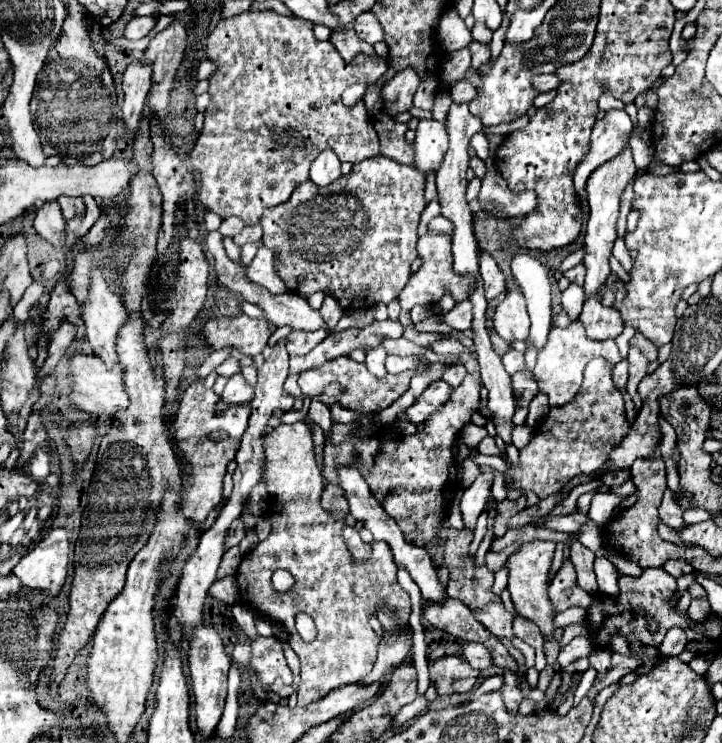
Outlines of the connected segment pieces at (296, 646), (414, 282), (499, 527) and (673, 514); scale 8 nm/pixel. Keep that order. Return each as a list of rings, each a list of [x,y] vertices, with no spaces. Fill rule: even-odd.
[[[295,422],[295,424],[277,426],[271,434],[263,438],[263,448],[265,448],[265,466],[263,466],[261,482],[267,486],[271,508],[277,508],[277,510],[269,518],[271,534],[263,542],[259,542],[251,550],[251,554],[243,558],[237,570],[237,586],[239,586],[241,598],[245,602],[249,598],[251,608],[255,608],[257,614],[267,616],[275,624],[283,624],[283,628],[289,632],[291,648],[295,650],[295,654],[299,654],[299,660],[301,660],[301,684],[297,688],[297,704],[309,706],[311,702],[335,690],[337,686],[359,682],[373,668],[373,662],[377,658],[379,636],[369,626],[369,616],[375,616],[375,604],[385,600],[387,604],[395,608],[397,618],[401,618],[401,622],[407,622],[409,612],[411,612],[411,602],[409,602],[409,594],[397,584],[397,566],[391,558],[391,550],[387,542],[377,542],[377,546],[373,546],[371,560],[365,564],[357,564],[353,562],[353,558],[349,558],[349,552],[345,550],[345,544],[341,538],[345,520],[333,520],[333,516],[321,508],[323,478],[315,464],[311,430],[307,428],[307,424]],[[279,568],[285,568],[295,576],[295,586],[287,594],[279,594],[271,586],[271,576]],[[299,612],[305,612],[315,620],[319,634],[313,642],[303,642],[303,638],[295,630],[295,616]]]
[[[427,232],[425,236],[419,238],[417,244],[419,256],[423,258],[423,266],[411,276],[411,280],[407,282],[407,286],[399,292],[397,300],[401,304],[403,310],[411,310],[415,304],[423,304],[423,306],[435,306],[443,294],[449,290],[455,298],[455,302],[461,302],[469,296],[473,278],[461,278],[457,274],[453,274],[453,258],[451,258],[451,238],[447,234],[433,234]]]
[[[519,498],[519,500],[503,500],[503,502],[497,502],[497,516],[495,516],[495,534],[505,534],[507,532],[507,522],[513,514],[521,512],[525,508],[525,498]]]
[[[667,488],[665,494],[663,494],[663,502],[659,506],[659,518],[661,518],[661,522],[679,530],[681,526],[685,526],[681,514],[683,514],[681,506],[677,506],[677,502],[673,502],[673,492]]]

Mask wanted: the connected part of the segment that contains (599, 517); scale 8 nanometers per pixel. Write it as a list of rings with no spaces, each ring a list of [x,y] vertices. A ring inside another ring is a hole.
[[[598,492],[591,501],[588,516],[599,526],[605,526],[611,519],[613,509],[625,499],[617,494]]]

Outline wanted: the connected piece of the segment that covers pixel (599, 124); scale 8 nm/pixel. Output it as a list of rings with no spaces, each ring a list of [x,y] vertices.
[[[609,110],[603,118],[599,118],[593,126],[591,150],[587,158],[575,170],[575,190],[581,194],[585,190],[585,182],[593,170],[605,164],[609,158],[623,152],[629,140],[629,132],[633,130],[633,122],[625,110]]]

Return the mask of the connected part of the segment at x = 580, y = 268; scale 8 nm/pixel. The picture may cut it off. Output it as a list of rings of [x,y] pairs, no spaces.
[[[577,264],[575,268],[567,270],[563,276],[565,276],[569,282],[575,282],[575,284],[583,286],[583,278],[585,278],[585,266],[583,266],[583,264]]]

